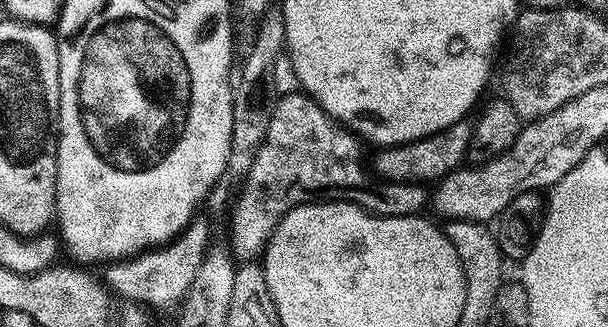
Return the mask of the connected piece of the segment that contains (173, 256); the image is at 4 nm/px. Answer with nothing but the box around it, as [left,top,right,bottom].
[104,220,211,311]

